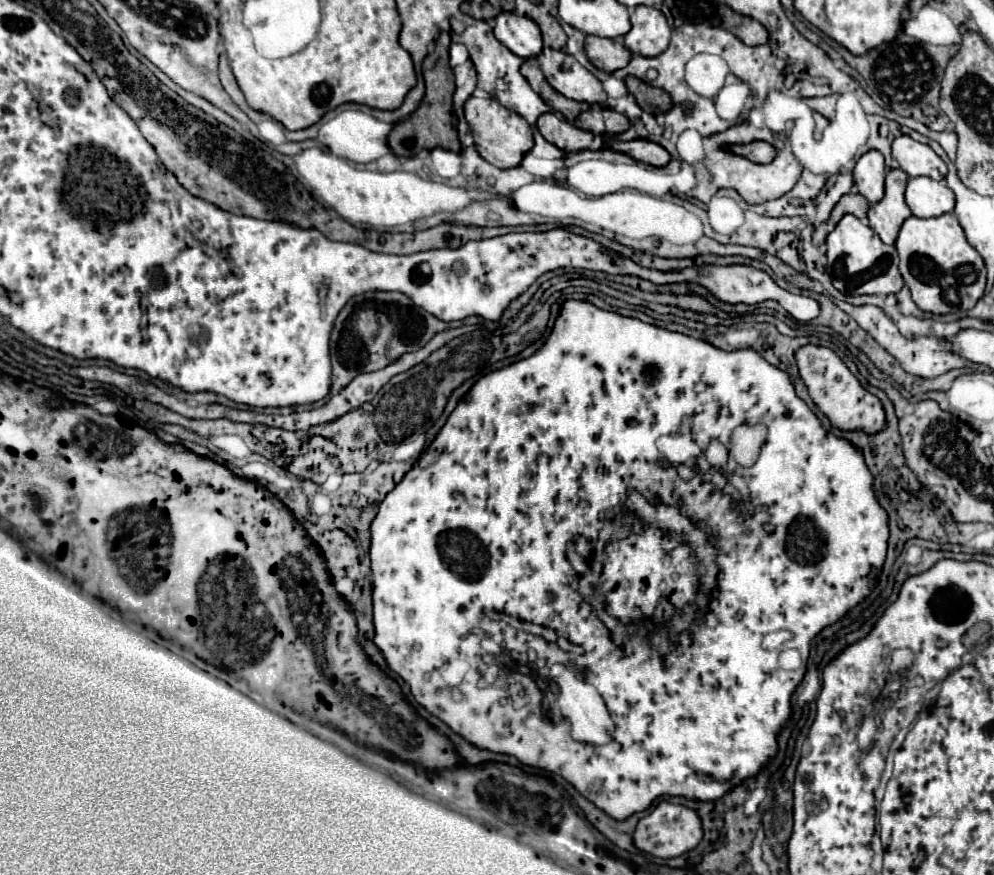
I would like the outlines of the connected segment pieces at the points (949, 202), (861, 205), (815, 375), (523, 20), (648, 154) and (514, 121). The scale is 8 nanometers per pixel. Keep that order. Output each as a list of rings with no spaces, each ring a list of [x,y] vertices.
[[[911,177],[905,191],[905,201],[915,217],[939,217],[951,213],[955,195],[941,181],[929,177]]]
[[[847,193],[835,205],[835,209],[831,211],[829,221],[825,221],[825,223],[829,223],[831,227],[835,227],[841,221],[841,217],[847,215],[847,213],[859,217],[865,223],[867,221],[867,211],[869,211],[869,203],[867,203],[867,199],[863,195],[859,195],[859,193]]]
[[[803,345],[797,349],[797,367],[799,375],[815,401],[815,405],[829,417],[833,427],[839,429],[863,429],[867,435],[873,435],[881,429],[885,429],[885,413],[881,407],[881,401],[867,393],[861,383],[855,379],[855,375],[847,369],[847,365],[827,347],[821,345]]]
[[[499,13],[493,27],[495,37],[517,57],[529,59],[541,53],[541,31],[537,23],[529,17],[519,17],[515,13]]]
[[[637,139],[637,141],[623,143],[623,153],[633,157],[635,161],[641,161],[641,163],[647,163],[653,167],[663,167],[669,163],[669,153],[653,141]]]
[[[469,97],[465,103],[465,119],[471,127],[471,135],[475,139],[475,147],[483,159],[487,159],[491,165],[499,169],[511,169],[517,167],[527,151],[533,147],[533,135],[529,123],[521,119],[517,113],[505,109],[499,105],[495,99],[479,99],[479,97]]]

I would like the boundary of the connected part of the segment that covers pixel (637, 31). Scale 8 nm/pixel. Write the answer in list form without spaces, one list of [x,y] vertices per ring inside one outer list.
[[[647,5],[635,7],[631,13],[631,31],[623,37],[623,43],[631,53],[657,57],[667,49],[669,39],[671,27],[659,9]]]

